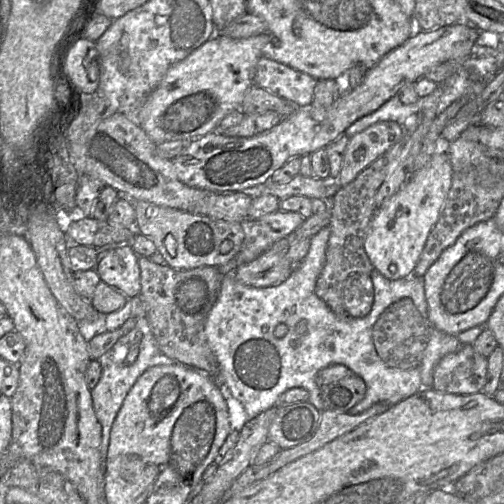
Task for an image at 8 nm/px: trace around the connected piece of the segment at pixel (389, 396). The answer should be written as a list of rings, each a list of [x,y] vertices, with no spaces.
[[[328,226],[320,229],[310,239],[310,248],[291,276],[277,286],[252,287],[241,284],[235,276],[235,270],[223,277],[219,296],[207,315],[204,332],[207,342],[215,354],[220,366],[219,374],[211,376],[219,386],[225,384],[233,397],[238,399],[250,418],[254,418],[269,408],[281,404],[280,398],[287,390],[295,387],[304,388],[309,393],[308,402],[320,411],[327,410],[316,383],[316,375],[321,369],[332,364],[343,364],[354,374],[360,376],[366,384],[364,398],[347,412],[357,415],[379,402],[389,405],[408,398],[421,390],[419,366],[402,370],[388,366],[377,354],[374,346],[372,329],[380,315],[391,304],[410,298],[417,310],[424,317],[427,314],[427,301],[423,277],[406,276],[390,280],[374,269],[371,278],[374,285],[374,303],[365,317],[338,318],[328,305],[315,292],[316,281],[326,260],[326,249],[330,236]]]

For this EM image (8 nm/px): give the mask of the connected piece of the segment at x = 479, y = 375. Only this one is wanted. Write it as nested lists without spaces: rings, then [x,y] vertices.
[[[471,344],[461,345],[457,352],[445,355],[435,366],[432,389],[452,394],[478,393],[486,384],[487,371],[488,358],[477,353]]]

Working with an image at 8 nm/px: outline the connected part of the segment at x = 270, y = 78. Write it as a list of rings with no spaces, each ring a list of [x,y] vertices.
[[[263,56],[254,74],[255,85],[292,101],[298,107],[307,107],[312,103],[317,81],[307,73]]]

